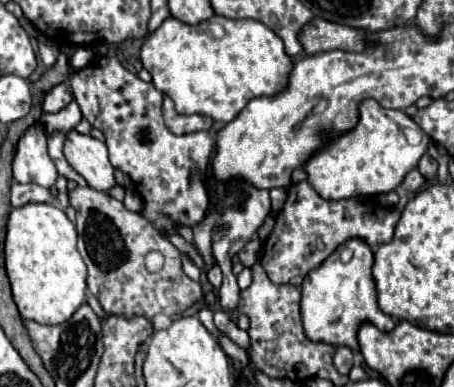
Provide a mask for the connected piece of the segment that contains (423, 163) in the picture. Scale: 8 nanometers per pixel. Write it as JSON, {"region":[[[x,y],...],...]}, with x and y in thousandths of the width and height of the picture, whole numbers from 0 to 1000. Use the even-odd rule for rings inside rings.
{"region":[[[934,395],[934,406],[921,416],[921,432],[916,432],[938,463],[952,463],[960,457],[960,442],[965,442],[965,421],[960,411],[952,411],[943,395]]]}

